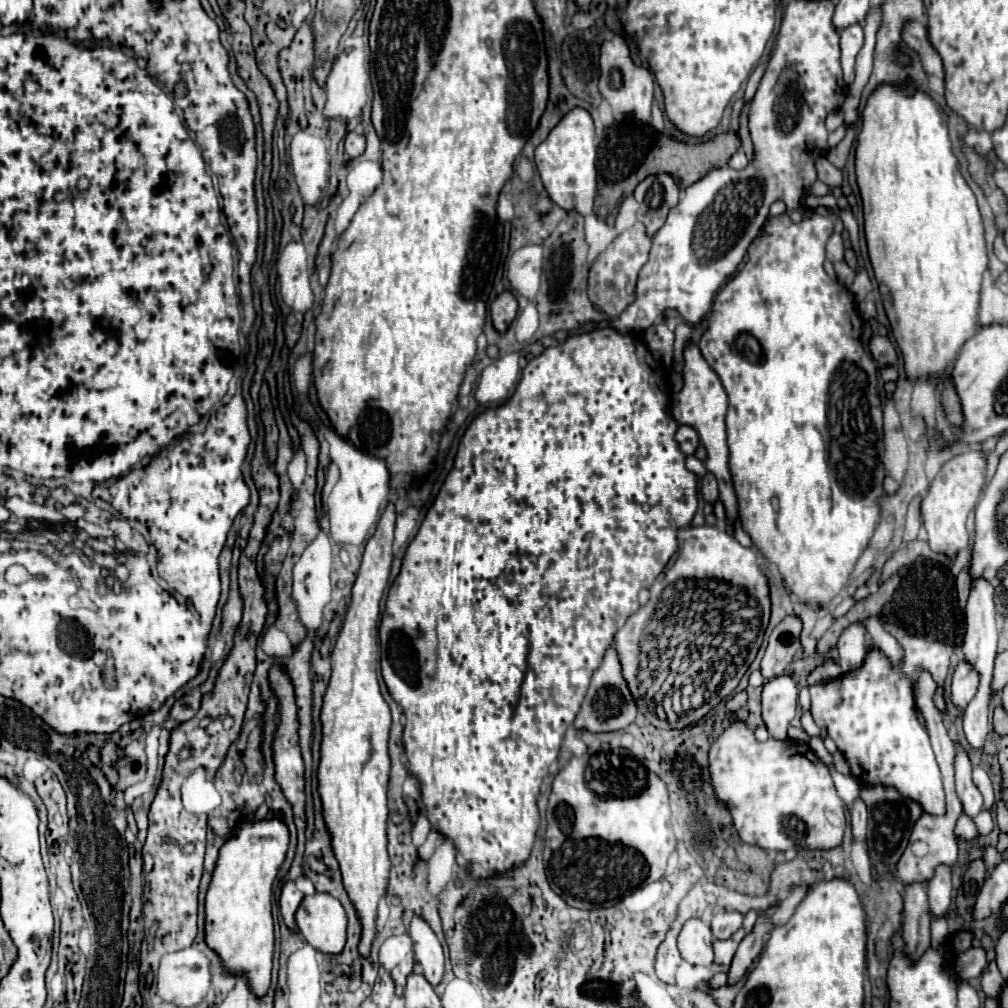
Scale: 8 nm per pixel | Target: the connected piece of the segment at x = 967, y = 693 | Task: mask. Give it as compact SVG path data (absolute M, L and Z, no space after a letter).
M961 660L955 668L955 674L953 674L953 684L951 684L951 698L953 698L953 704L961 706L961 708L967 708L967 704L975 698L977 694L977 688L979 688L979 672L977 668L967 662L967 660Z

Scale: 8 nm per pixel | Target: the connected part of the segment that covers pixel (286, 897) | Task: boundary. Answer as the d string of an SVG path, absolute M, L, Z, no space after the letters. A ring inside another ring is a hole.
M285 882L281 898L279 898L279 908L281 908L281 914L283 914L283 920L285 920L287 928L293 930L293 932L297 932L295 912L297 912L301 902L303 902L303 894L297 890L297 886L293 882Z

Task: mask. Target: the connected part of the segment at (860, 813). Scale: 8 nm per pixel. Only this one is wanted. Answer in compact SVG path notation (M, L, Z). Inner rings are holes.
M857 798L853 804L851 826L853 826L853 840L859 840L865 844L867 842L865 840L865 836L867 836L867 806L863 804L861 798Z

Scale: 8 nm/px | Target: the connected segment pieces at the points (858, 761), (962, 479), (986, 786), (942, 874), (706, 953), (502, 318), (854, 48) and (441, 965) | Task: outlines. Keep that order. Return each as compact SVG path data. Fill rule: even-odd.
M881 614L877 616L877 620L901 644L901 648L905 652L903 660L893 666L891 660L877 646L867 648L867 654L865 654L863 664L859 668L849 670L847 674L841 674L837 678L825 680L823 684L809 686L809 692L811 692L811 714L813 714L815 722L817 722L817 726L827 728L829 738L833 738L833 742L839 748L839 752L849 762L851 774L853 774L853 778L857 780L857 784L861 788L871 788L871 786L877 786L877 784L883 784L883 786L889 786L889 788L897 788L897 792L903 798L909 798L909 800L921 804L927 814L943 816L945 814L945 794L943 794L941 772L939 772L939 766L935 762L935 754L931 750L929 732L917 720L917 694L915 694L915 688L919 684L919 672L929 672L933 676L935 684L937 684L937 692L933 696L933 702L935 702L937 710L941 714L945 714L947 704L945 704L945 698L943 698L943 684L945 684L947 672L949 672L949 650L941 642L929 642L923 636L911 634L909 630L889 622Z
M965 452L949 462L943 464L937 478L931 482L927 498L921 502L921 514L923 514L923 526L929 534L929 546L935 552L943 552L947 556L955 556L959 550L967 548L967 516L975 508L981 488L985 484L985 468L987 468L987 456L985 452Z
M973 768L973 784L979 788L979 792L983 794L985 798L985 806L991 808L991 804L995 802L995 796L993 796L993 786L991 786L991 780L987 776L987 772L983 768Z
M941 864L929 880L929 908L933 916L943 916L951 904L951 868Z
M699 918L687 920L683 924L679 938L677 938L677 946L679 946L681 956L689 964L697 964L697 966L707 966L713 962L711 942L713 942L713 932Z
M505 290L501 292L495 302L491 304L491 318L493 318L493 326L499 332L505 332L507 326L513 322L513 318L517 316L517 300L513 296L513 292Z
M853 24L839 32L841 36L841 66L845 74L845 84L851 84L855 78L855 56L863 46L863 28L859 24Z
M413 916L409 926L409 936L413 940L415 960L423 966L423 974L427 982L435 988L443 980L443 972L445 972L445 956L441 944L435 932L419 916Z

